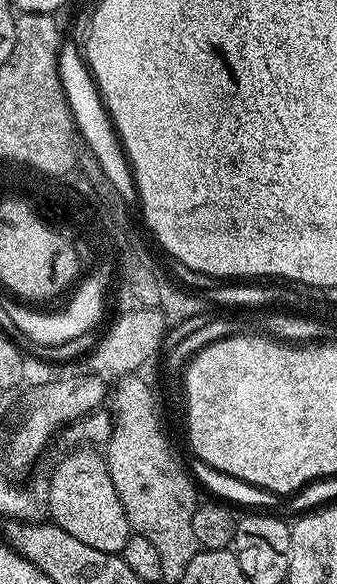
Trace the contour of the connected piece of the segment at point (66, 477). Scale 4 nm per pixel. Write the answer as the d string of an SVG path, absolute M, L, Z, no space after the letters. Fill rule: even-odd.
M78 447L70 452L59 461L50 477L48 491L44 494L47 516L53 525L68 531L79 542L95 550L123 554L134 530L118 499L107 458L92 447Z

